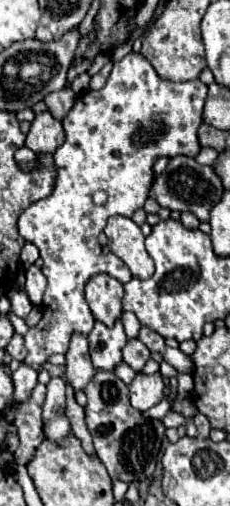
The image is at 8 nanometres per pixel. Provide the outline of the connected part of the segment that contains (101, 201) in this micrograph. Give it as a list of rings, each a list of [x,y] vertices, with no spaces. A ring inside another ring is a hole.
[[[126,55],[122,61],[114,63],[114,69],[106,81],[106,85],[98,91],[88,91],[82,97],[76,99],[74,107],[62,121],[66,131],[66,141],[62,147],[54,151],[54,169],[56,169],[56,181],[52,195],[46,199],[40,199],[32,203],[18,219],[20,235],[26,243],[32,243],[40,251],[42,259],[42,273],[48,279],[44,303],[42,303],[42,319],[36,327],[28,329],[24,335],[28,357],[24,359],[26,365],[42,371],[42,365],[48,361],[54,353],[66,353],[70,337],[74,333],[82,333],[84,337],[90,335],[90,329],[94,327],[94,317],[88,309],[88,303],[84,299],[84,287],[88,279],[92,279],[98,273],[106,273],[120,283],[128,283],[132,279],[130,269],[116,257],[116,255],[104,255],[102,247],[98,243],[98,235],[106,225],[106,219],[112,215],[132,217],[136,209],[144,207],[144,201],[150,193],[150,179],[152,179],[152,165],[160,157],[196,157],[196,153],[202,149],[198,143],[198,127],[202,123],[202,107],[206,99],[208,87],[200,79],[174,83],[162,79],[156,69],[150,65],[150,61],[144,57],[144,71],[142,61],[138,55]]]

